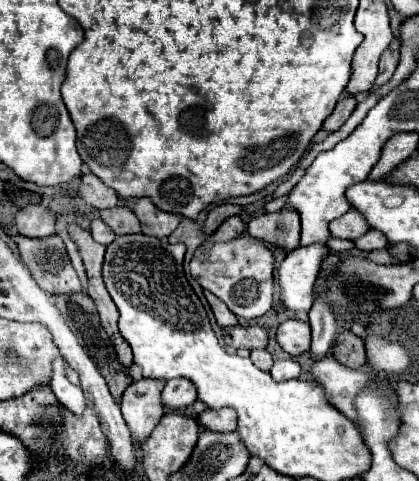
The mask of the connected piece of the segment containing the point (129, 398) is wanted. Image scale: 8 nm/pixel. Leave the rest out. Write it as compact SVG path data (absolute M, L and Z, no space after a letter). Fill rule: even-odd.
M142 378L124 390L122 416L136 442L144 442L166 412L160 400L164 384L164 380Z

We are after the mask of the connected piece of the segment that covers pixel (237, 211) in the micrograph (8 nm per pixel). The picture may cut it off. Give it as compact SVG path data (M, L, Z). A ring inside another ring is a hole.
M220 204L216 208L212 208L208 212L208 218L206 218L206 224L204 224L204 232L210 236L212 232L218 230L218 226L230 218L230 216L240 216L242 214L242 208L240 206L234 206L234 204Z

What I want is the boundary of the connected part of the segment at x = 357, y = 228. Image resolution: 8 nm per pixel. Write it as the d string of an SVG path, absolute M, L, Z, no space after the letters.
M350 210L344 216L336 218L330 222L330 232L334 238L344 238L344 240L356 240L360 236L364 236L370 230L368 222L364 220L364 216L358 210Z

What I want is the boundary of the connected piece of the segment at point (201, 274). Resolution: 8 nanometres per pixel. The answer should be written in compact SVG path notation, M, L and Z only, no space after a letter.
M240 236L230 242L204 242L190 262L192 278L214 296L218 296L238 318L252 320L272 308L274 298L274 254L252 236Z

